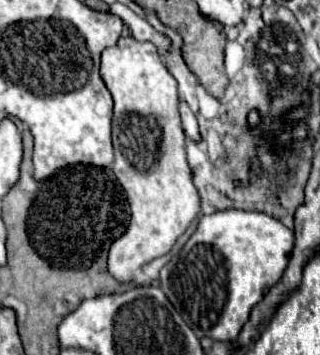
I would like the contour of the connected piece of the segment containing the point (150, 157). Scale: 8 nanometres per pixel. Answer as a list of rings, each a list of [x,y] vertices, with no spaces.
[[[121,37],[113,47],[105,49],[105,51],[101,53],[101,69],[99,69],[99,71],[101,71],[101,77],[103,77],[107,89],[109,89],[111,95],[113,95],[113,101],[115,101],[115,117],[113,117],[115,165],[113,165],[113,171],[115,171],[115,177],[119,179],[119,183],[121,183],[125,195],[127,195],[127,205],[129,205],[129,209],[131,209],[129,225],[127,225],[125,233],[123,233],[119,239],[113,241],[113,245],[111,245],[111,249],[109,249],[109,259],[107,259],[107,263],[109,263],[109,273],[111,273],[117,281],[131,281],[131,279],[133,279],[133,273],[135,273],[139,267],[143,267],[143,265],[149,263],[151,259],[157,259],[157,257],[169,253],[171,247],[175,245],[175,241],[179,239],[179,235],[183,235],[185,229],[193,223],[193,219],[195,219],[197,213],[199,213],[199,193],[197,193],[197,189],[195,189],[193,183],[191,183],[191,169],[189,169],[189,163],[187,163],[187,159],[185,159],[185,135],[183,135],[183,129],[181,129],[181,119],[179,119],[179,109],[177,109],[177,105],[179,105],[177,81],[175,81],[175,77],[167,71],[165,63],[163,63],[161,57],[157,55],[157,49],[153,47],[153,43],[137,43],[137,41],[131,39],[131,37]]]

